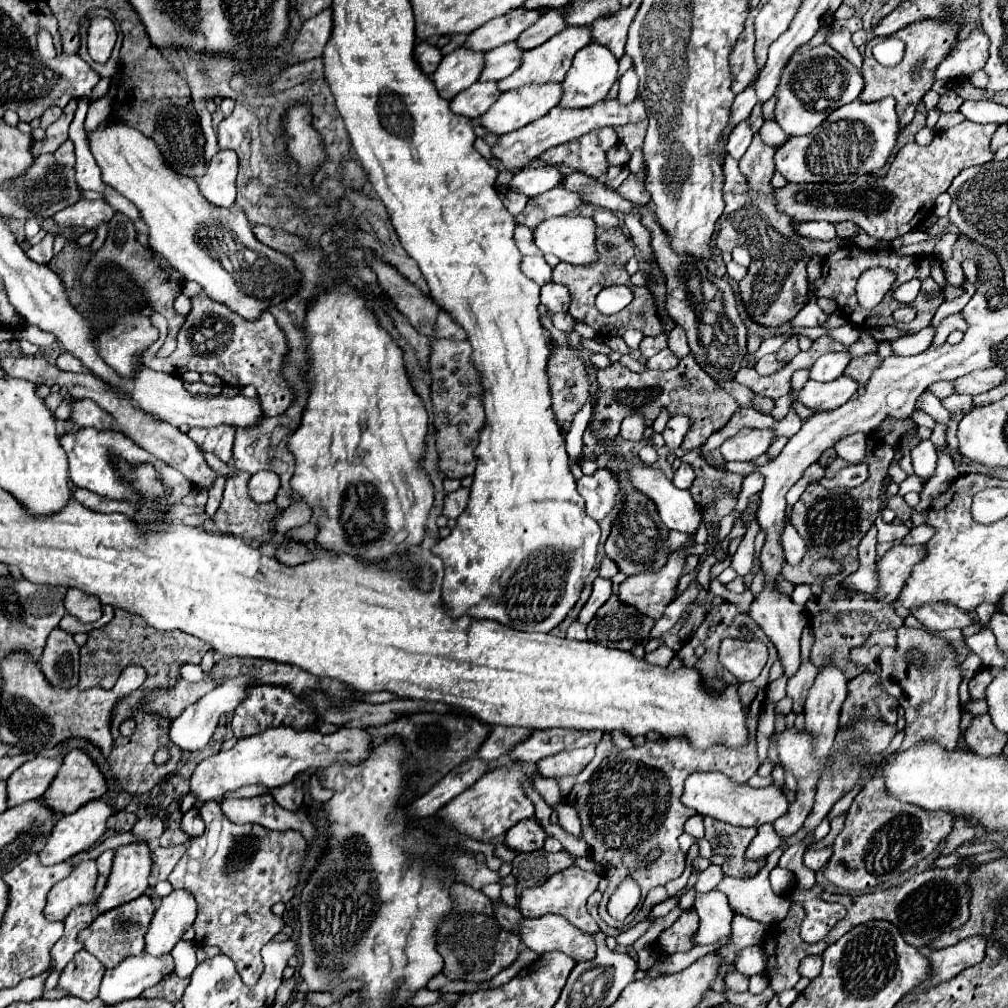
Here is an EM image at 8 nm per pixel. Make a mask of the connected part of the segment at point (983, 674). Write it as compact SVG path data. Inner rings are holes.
M984 667L974 679L970 679L968 693L972 699L984 699L984 689L994 679L994 673L998 673L998 667Z

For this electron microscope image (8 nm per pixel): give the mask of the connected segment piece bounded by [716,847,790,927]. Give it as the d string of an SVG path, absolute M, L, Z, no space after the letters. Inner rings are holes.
M778 847L767 856L767 863L764 869L752 877L752 879L732 879L724 877L716 890L722 891L728 897L728 903L735 914L745 915L746 917L770 926L774 921L780 921L790 907L788 897L780 897L772 891L768 875L774 869L783 850Z

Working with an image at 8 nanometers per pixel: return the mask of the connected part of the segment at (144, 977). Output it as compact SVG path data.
M148 953L126 957L118 967L106 969L106 975L100 985L100 999L108 1005L136 999L148 987L158 985L164 977L174 973L174 959L168 957L152 957Z

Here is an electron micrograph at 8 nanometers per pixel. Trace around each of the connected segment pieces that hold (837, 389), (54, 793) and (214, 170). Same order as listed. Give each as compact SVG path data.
M838 377L828 383L816 383L806 381L806 385L796 395L796 401L808 407L810 411L832 411L840 405L844 405L854 393L858 391L858 381L852 377Z
M72 749L64 757L60 771L40 799L56 815L68 815L78 811L88 801L100 799L104 793L106 781L100 769L84 751Z
M218 151L206 173L196 179L200 193L218 207L230 207L236 199L236 173L238 173L238 155L234 151Z

